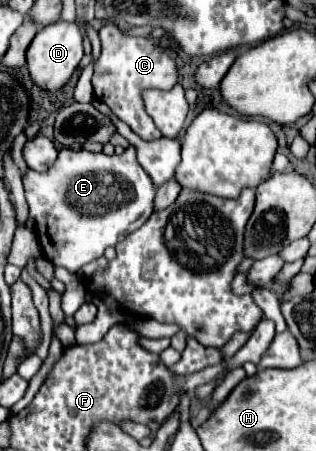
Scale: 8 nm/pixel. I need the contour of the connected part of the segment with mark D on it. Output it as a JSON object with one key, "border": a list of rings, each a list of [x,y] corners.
{"border":[[[56,22],[56,24],[50,24],[50,26],[38,30],[38,34],[34,36],[32,44],[26,50],[26,64],[28,64],[30,78],[38,88],[42,88],[46,92],[58,92],[72,78],[82,56],[84,56],[82,34],[80,34],[78,26],[72,22]]]}

